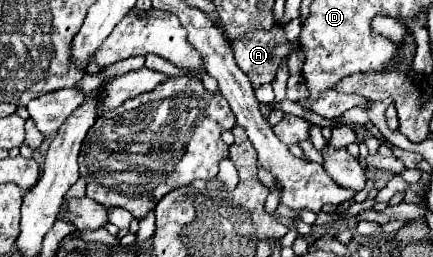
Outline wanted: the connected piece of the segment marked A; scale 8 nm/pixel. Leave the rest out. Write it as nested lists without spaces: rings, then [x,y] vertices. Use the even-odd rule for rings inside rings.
[[[274,25],[270,31],[248,31],[248,35],[242,35],[240,39],[228,39],[228,45],[232,47],[236,65],[248,75],[254,89],[264,83],[272,83],[282,59],[292,53],[292,43],[286,39],[284,27],[280,25]]]

